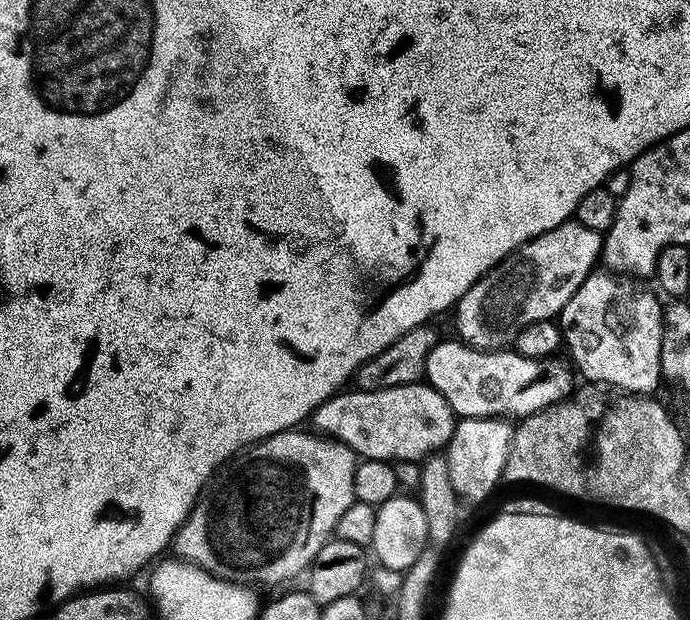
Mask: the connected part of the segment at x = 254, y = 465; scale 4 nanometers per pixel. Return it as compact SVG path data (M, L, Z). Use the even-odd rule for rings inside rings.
M289 430L279 432L265 440L259 440L256 444L249 444L247 448L236 453L226 465L228 476L221 475L196 501L196 505L190 510L186 522L176 531L174 541L175 555L181 560L187 560L189 564L197 564L202 570L210 575L216 576L219 580L230 580L234 584L245 586L257 586L256 584L284 584L292 580L296 575L303 573L311 565L312 559L322 550L322 546L333 535L336 523L356 500L354 494L354 474L358 457L356 451L348 444L342 444L338 440L327 438L315 431L300 432L304 430Z

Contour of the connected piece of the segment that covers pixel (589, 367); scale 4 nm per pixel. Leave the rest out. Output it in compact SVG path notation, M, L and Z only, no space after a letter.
M593 270L560 311L558 320L562 325L565 341L569 345L572 343L571 363L577 373L584 372L585 381L599 382L624 394L652 394L662 384L660 355L664 309L661 302L656 301L657 293L652 293L640 284L643 283L636 278L613 275L607 270Z

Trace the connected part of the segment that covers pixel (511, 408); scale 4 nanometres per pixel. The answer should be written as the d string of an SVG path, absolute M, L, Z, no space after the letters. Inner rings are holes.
M459 338L441 339L426 358L424 374L431 384L456 413L469 420L485 418L523 418L539 410L536 404L516 404L516 392L520 392L538 372L539 360L526 358L514 350L484 352L471 348Z

